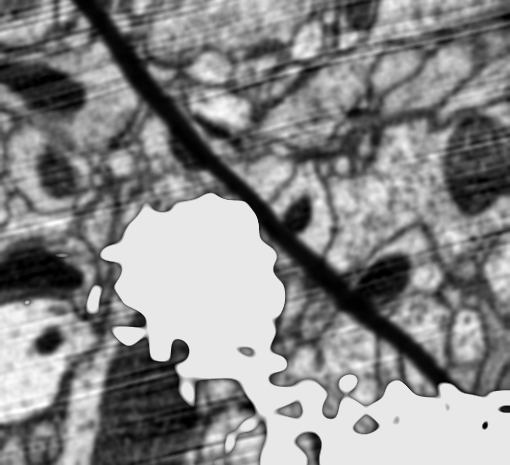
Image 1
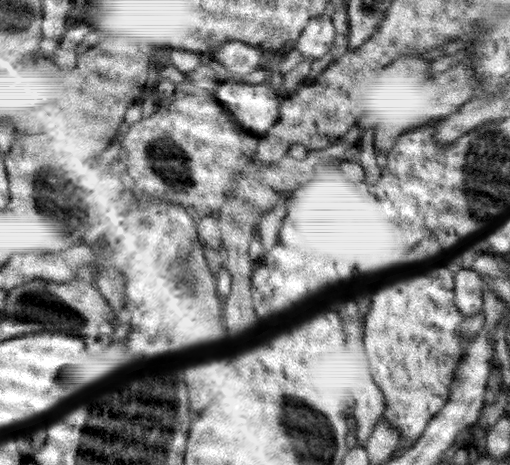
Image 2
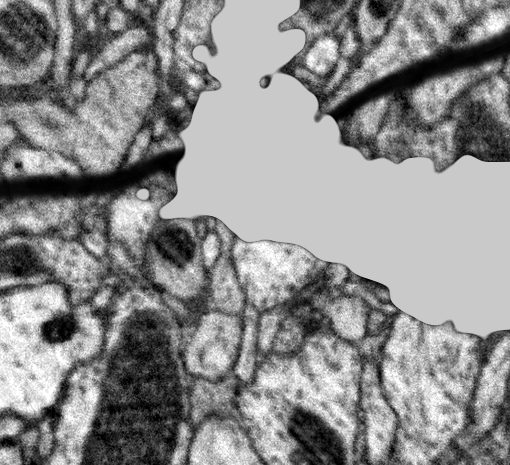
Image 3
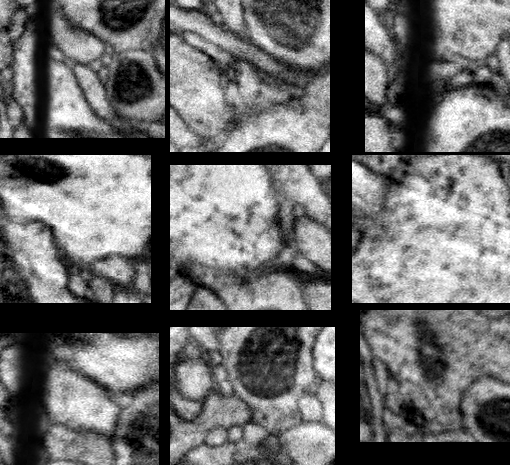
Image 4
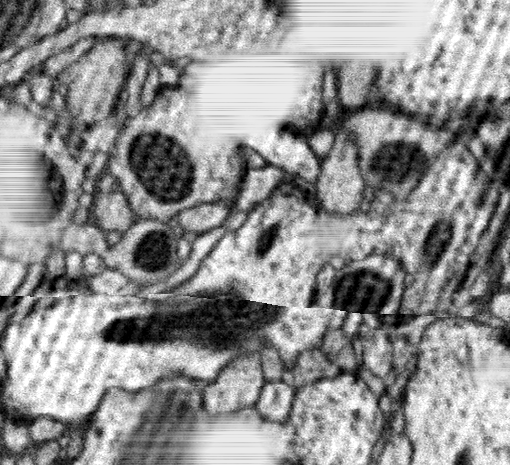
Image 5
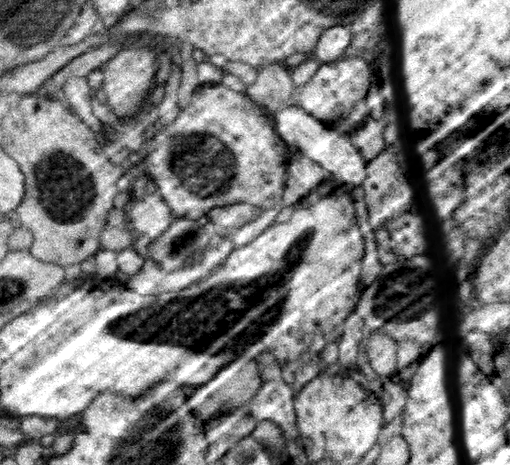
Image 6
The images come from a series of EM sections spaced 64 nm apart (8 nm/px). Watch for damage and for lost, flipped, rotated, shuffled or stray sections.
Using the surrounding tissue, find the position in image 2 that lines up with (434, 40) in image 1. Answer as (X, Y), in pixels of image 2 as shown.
(454, 49)

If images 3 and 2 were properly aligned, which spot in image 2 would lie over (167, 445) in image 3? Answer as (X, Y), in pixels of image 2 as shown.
(165, 445)

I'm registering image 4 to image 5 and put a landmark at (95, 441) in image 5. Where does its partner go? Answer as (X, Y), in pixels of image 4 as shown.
(51, 278)

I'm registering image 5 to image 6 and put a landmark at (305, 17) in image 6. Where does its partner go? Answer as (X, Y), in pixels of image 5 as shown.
(267, 20)

